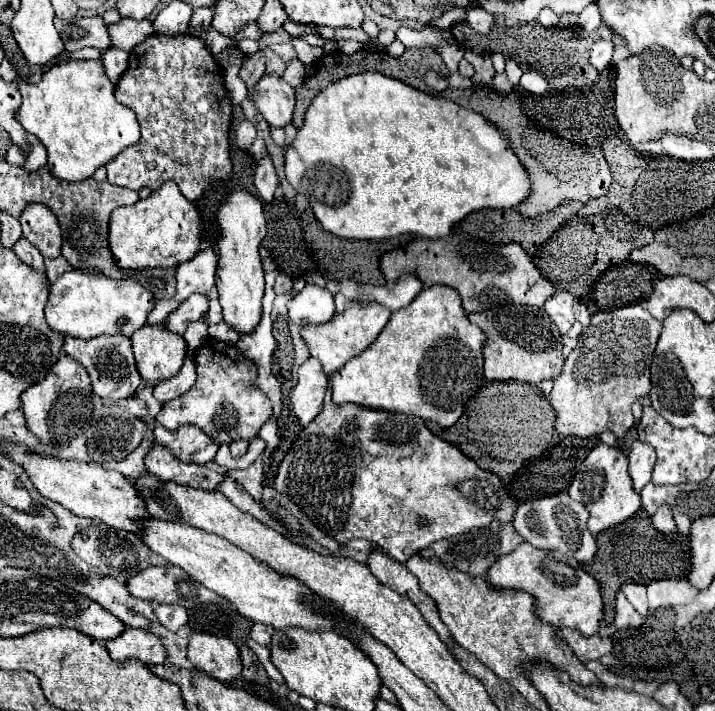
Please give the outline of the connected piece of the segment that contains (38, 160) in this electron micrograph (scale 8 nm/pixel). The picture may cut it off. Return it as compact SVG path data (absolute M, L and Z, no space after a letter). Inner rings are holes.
M28 134L28 144L30 144L30 156L28 156L28 160L24 162L22 168L28 170L28 172L36 172L46 164L46 150L32 134Z

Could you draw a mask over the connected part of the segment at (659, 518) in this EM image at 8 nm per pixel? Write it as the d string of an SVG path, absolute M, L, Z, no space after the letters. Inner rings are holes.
M668 504L660 506L658 512L652 516L652 526L664 534L672 534L676 532L676 524L672 518L672 508L668 508Z

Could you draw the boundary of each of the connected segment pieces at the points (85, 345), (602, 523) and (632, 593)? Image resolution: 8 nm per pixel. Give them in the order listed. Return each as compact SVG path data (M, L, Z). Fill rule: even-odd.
M114 334L114 336L96 336L96 338L88 338L88 340L64 336L64 352L86 368L86 372L92 378L92 390L100 398L112 398L112 400L128 398L128 396L136 394L138 386L142 384L140 374L136 372L132 342L126 336Z
M598 444L582 462L578 474L574 476L568 494L572 500L582 502L590 512L588 530L592 534L604 532L626 518L630 518L638 510L638 492L632 488L632 480L628 474L628 458L620 448L612 448L606 444Z
M626 584L626 586L622 586L622 592L626 594L626 598L628 598L628 602L640 612L640 616L648 616L648 600L647 600L647 592L644 586L640 586L640 584Z

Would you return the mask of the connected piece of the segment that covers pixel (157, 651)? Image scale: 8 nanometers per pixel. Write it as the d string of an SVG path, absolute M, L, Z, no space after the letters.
M126 628L114 640L106 642L106 648L112 660L128 660L136 658L144 664L166 664L166 652L160 636L144 630L144 628Z

